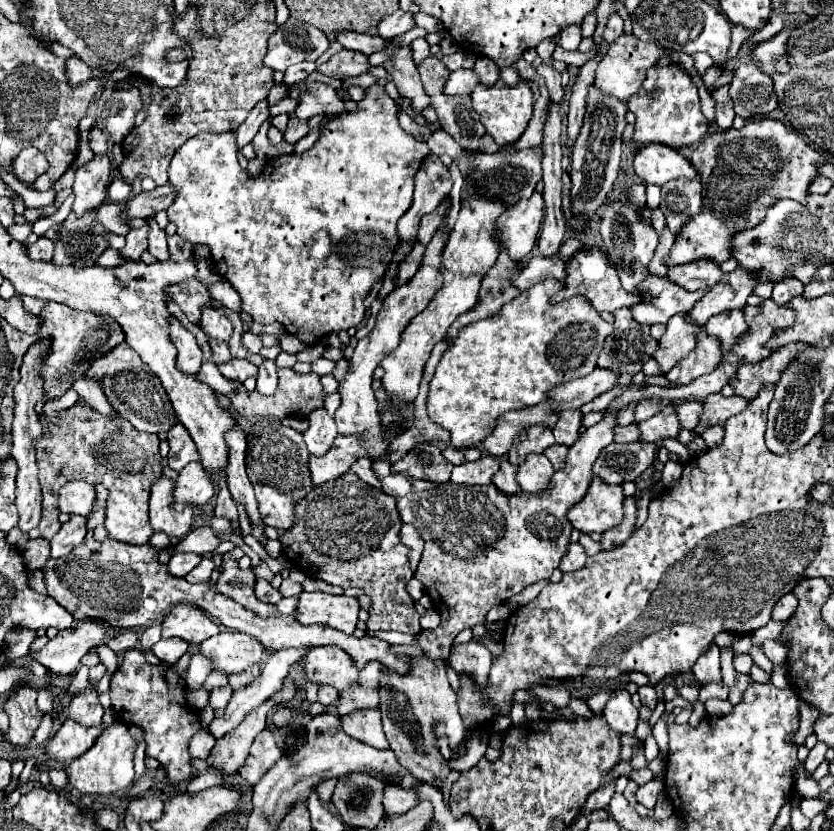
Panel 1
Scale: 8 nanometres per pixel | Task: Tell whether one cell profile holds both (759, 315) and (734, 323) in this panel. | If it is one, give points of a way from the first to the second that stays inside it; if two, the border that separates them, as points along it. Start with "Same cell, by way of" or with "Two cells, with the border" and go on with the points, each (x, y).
Two cells, with the border (722, 350), (732, 350), (735, 347), (735, 344), (739, 343), (741, 336), (743, 334), (746, 334), (747, 321), (745, 320), (744, 310)

